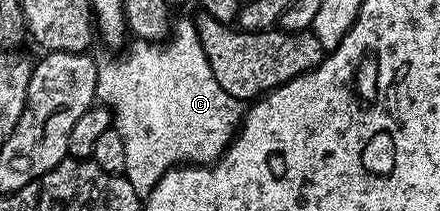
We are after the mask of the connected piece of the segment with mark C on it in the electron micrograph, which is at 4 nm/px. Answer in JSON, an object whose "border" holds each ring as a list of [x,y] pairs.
{"border":[[[189,16],[179,21],[177,18],[161,43],[137,39],[131,42],[130,50],[123,57],[99,64],[96,101],[112,111],[113,128],[118,130],[120,139],[124,139],[124,176],[139,195],[145,195],[154,190],[169,169],[179,165],[209,166],[223,156],[236,136],[244,105],[216,83],[212,67],[208,67],[208,55],[204,55],[204,47],[200,47],[200,35]]]}

